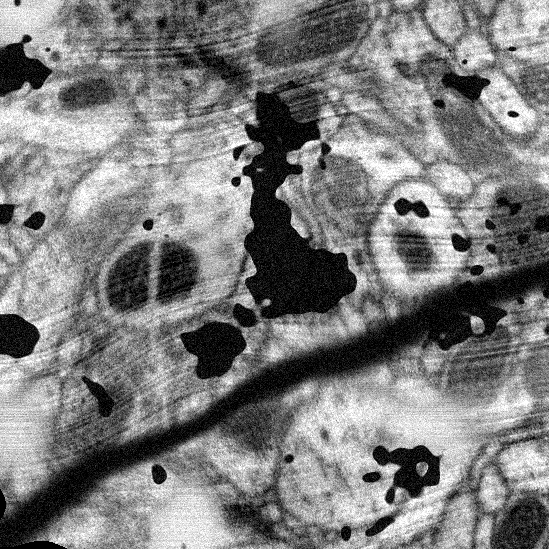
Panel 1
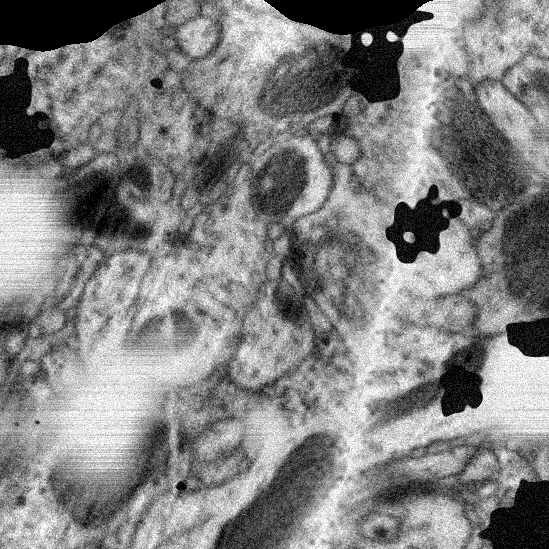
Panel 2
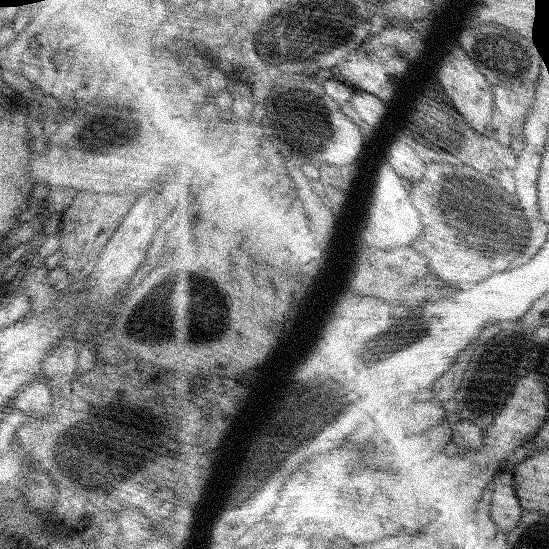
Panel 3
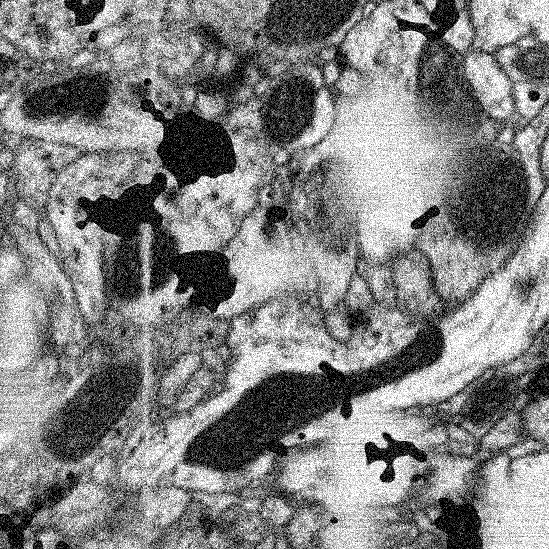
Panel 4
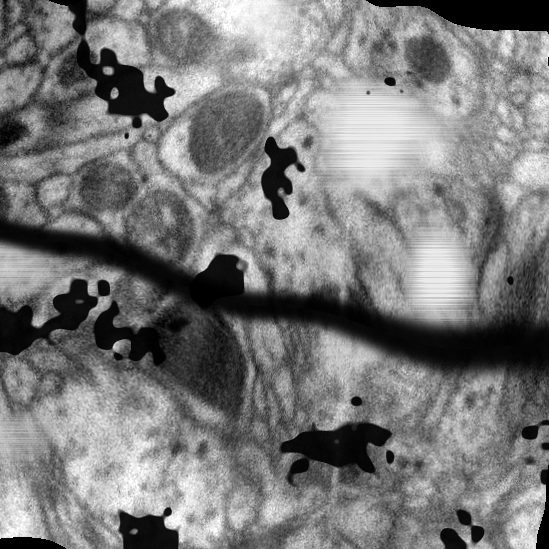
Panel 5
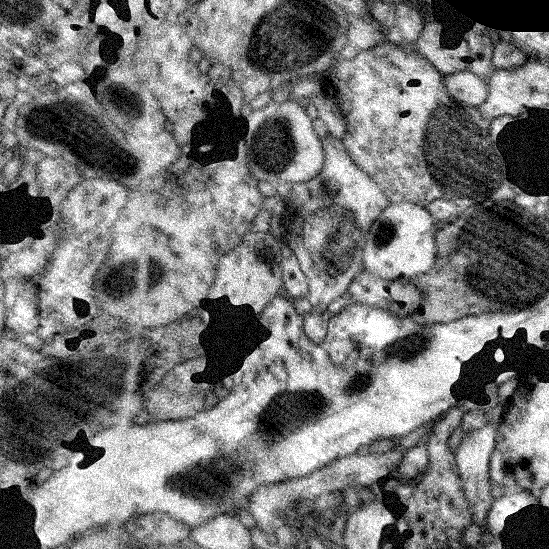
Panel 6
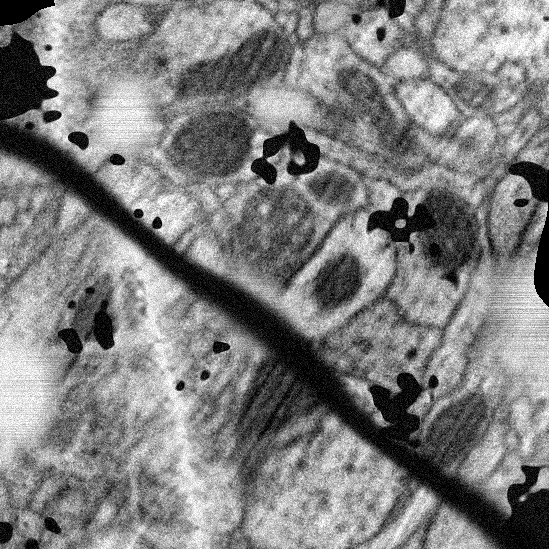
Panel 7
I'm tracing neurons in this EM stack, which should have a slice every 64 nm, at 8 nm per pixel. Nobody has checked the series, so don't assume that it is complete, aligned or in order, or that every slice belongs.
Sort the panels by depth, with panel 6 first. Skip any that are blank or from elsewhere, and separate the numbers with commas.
6, 2, 4, 3, 1, 7, 5

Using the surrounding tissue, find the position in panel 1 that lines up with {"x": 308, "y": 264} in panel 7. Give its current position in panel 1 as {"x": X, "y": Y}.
{"x": 375, "y": 218}

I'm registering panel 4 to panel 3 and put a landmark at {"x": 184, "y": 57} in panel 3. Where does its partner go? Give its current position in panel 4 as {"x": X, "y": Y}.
{"x": 194, "y": 42}

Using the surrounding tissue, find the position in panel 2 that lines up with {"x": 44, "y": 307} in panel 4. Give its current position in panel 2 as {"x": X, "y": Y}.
{"x": 50, "y": 373}

